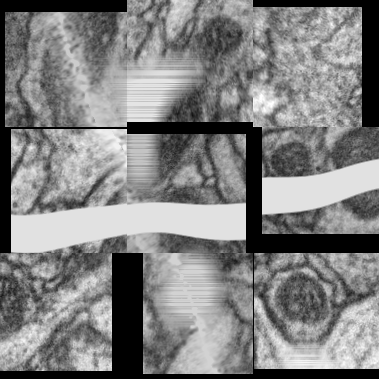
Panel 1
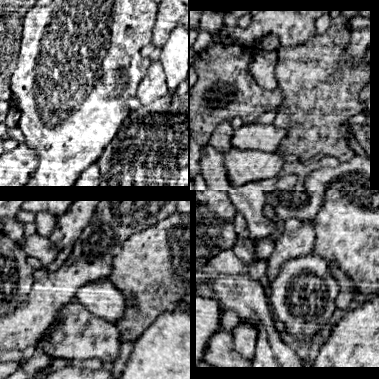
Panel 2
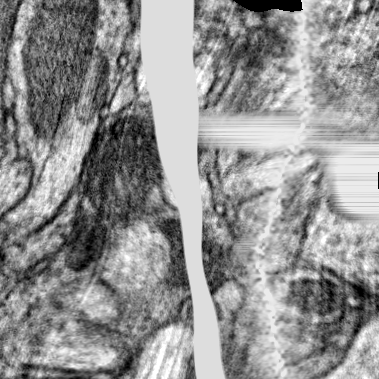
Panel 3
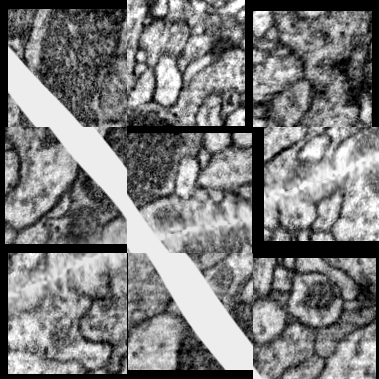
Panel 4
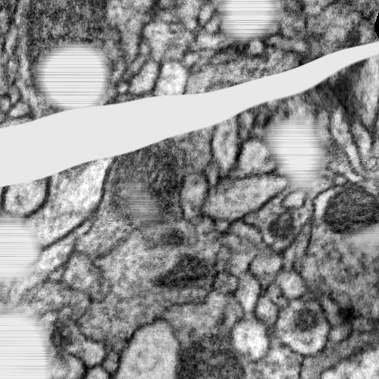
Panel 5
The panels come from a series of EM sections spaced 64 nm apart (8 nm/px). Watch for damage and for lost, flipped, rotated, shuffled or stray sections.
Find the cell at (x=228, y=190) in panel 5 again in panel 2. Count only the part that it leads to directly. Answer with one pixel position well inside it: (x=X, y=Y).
(x=245, y=166)

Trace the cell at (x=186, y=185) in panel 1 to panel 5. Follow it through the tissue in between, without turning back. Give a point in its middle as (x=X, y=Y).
(x=196, y=188)

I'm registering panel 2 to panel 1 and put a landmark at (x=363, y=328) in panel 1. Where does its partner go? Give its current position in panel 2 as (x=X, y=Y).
(x=363, y=337)

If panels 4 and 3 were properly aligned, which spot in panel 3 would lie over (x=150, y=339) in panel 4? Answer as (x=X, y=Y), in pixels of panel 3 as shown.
(x=161, y=347)

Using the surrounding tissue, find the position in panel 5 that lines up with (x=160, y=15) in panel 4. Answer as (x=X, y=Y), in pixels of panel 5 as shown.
(x=167, y=8)

